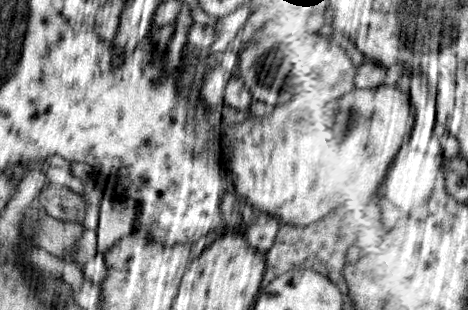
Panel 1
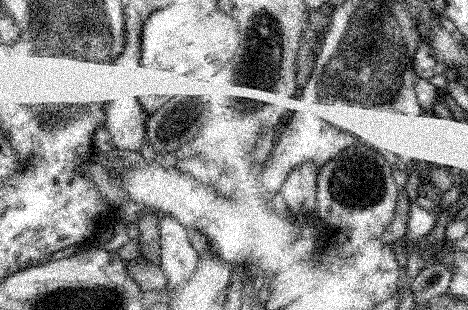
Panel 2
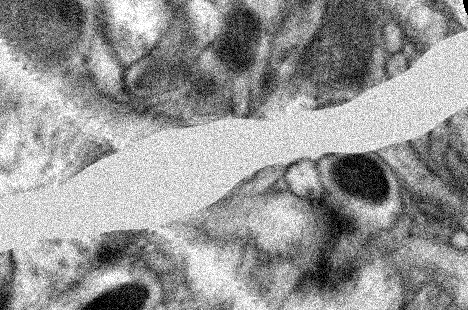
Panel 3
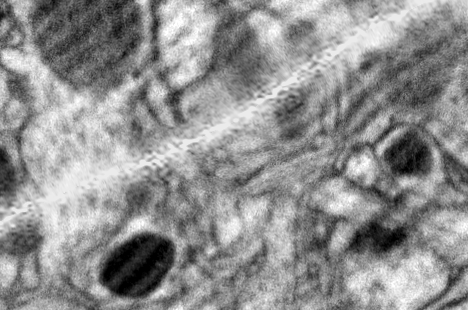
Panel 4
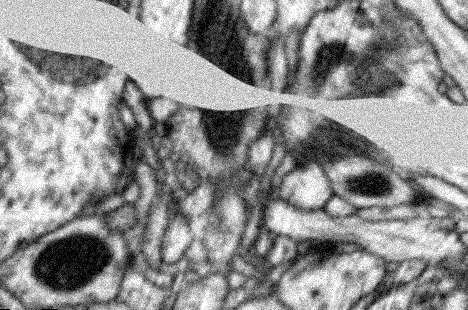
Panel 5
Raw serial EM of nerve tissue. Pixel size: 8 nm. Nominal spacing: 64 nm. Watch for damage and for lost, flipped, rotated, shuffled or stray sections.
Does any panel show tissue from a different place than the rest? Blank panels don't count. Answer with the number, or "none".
1

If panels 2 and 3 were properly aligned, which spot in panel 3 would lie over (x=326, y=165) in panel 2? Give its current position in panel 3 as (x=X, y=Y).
(x=321, y=159)

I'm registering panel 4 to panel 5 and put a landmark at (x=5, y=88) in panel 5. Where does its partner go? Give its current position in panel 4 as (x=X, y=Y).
(x=26, y=106)

